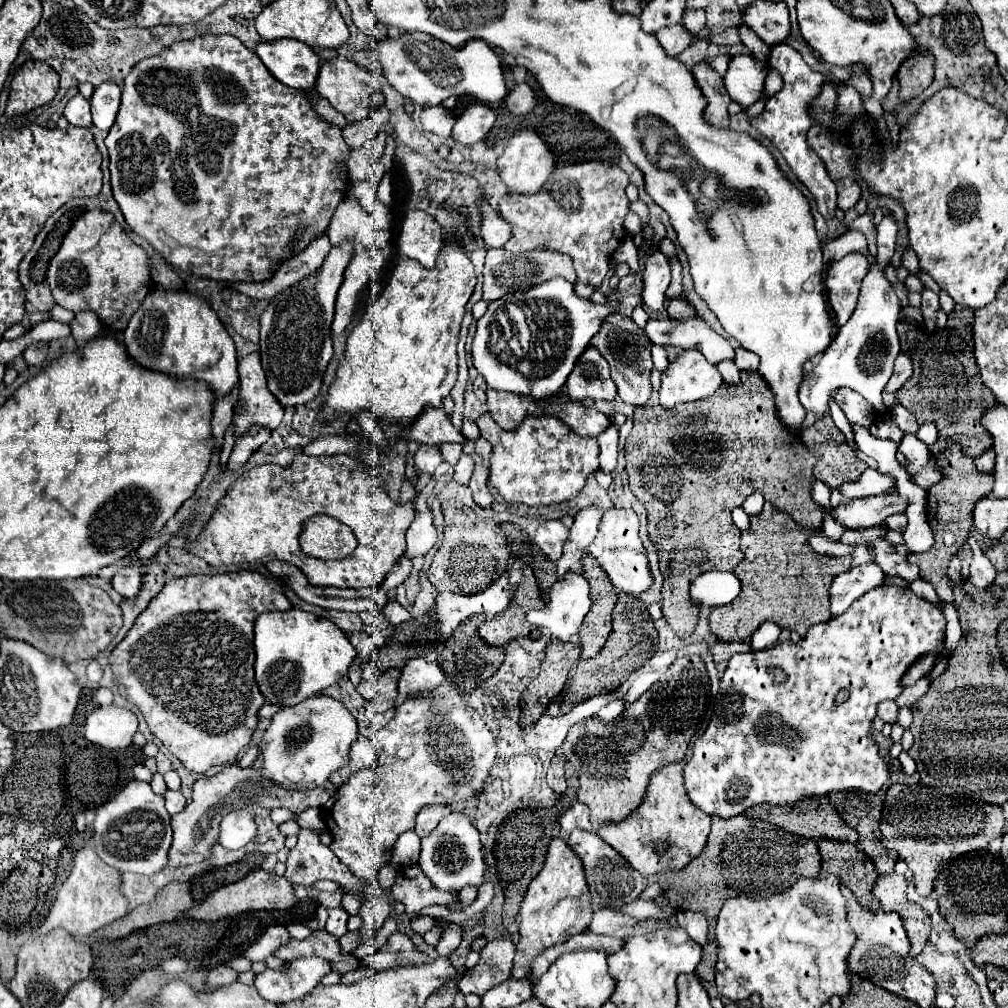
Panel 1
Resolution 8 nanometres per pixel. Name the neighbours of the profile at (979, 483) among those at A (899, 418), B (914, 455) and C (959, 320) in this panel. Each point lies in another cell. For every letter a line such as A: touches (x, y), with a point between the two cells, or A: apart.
A: apart
B: touches (940, 478)
C: touches (960, 450)

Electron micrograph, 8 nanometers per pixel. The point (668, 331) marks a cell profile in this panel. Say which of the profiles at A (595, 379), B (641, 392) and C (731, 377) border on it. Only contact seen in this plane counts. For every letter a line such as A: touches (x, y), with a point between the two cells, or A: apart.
A: apart
B: touches (647, 337)
C: touches (723, 360)

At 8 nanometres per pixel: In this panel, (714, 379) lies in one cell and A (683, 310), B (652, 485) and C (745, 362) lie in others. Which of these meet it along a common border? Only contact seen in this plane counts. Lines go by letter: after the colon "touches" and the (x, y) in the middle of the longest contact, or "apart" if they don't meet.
A: apart
B: touches (690, 401)
C: apart

